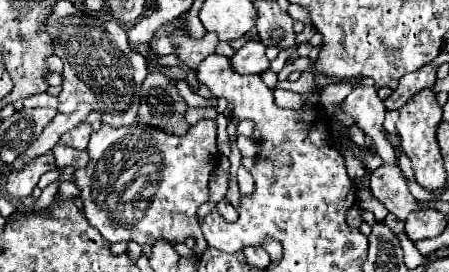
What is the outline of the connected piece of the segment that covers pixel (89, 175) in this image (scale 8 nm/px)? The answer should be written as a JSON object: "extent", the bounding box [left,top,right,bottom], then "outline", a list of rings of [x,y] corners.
{"extent":[75,119,219,250],"outline":[[[202,119],[191,126],[185,136],[171,136],[155,128],[111,128],[103,124],[97,132],[91,134],[89,142],[89,164],[75,170],[75,184],[81,190],[83,212],[87,220],[97,230],[113,230],[115,240],[133,240],[141,246],[153,246],[155,240],[165,238],[173,246],[185,242],[187,236],[195,236],[197,250],[205,248],[205,238],[195,220],[197,208],[209,200],[207,182],[214,166],[219,160],[217,152],[217,123],[214,120]]]}

